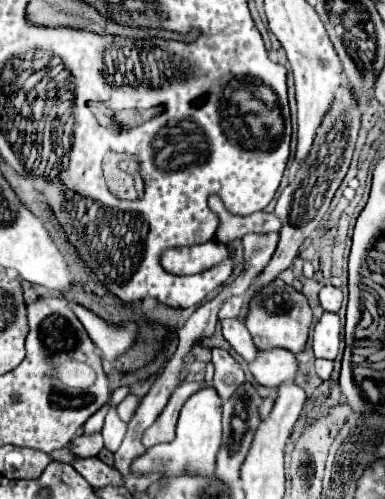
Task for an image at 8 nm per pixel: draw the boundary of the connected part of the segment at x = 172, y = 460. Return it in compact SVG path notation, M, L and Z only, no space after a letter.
M203 388L195 392L181 408L177 422L177 436L173 442L155 444L145 450L139 458L133 460L131 470L135 474L161 472L165 478L173 478L179 474L193 476L213 476L217 466L217 452L221 448L221 398L215 394L215 388Z

